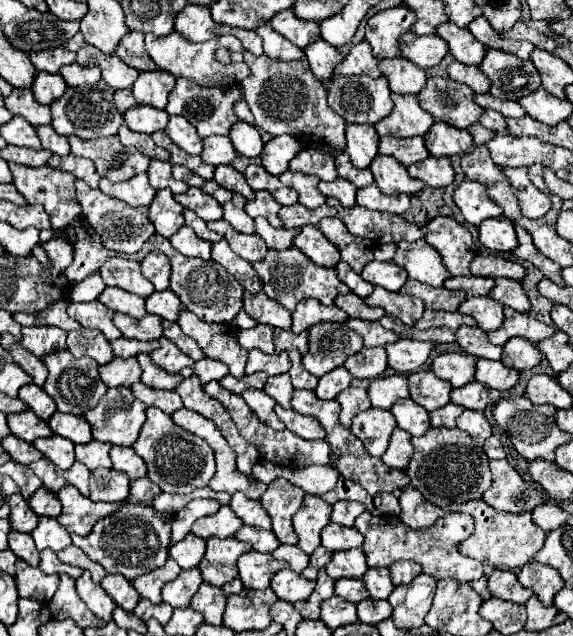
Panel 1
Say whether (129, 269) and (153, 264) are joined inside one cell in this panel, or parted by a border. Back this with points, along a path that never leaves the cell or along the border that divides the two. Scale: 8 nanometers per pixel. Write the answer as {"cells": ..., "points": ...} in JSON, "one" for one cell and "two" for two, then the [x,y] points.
{"cells":"two","points":[[141,263],[141,272],[143,273],[143,276],[145,276],[147,280],[150,280],[152,282],[152,285],[155,287],[156,291]]}

